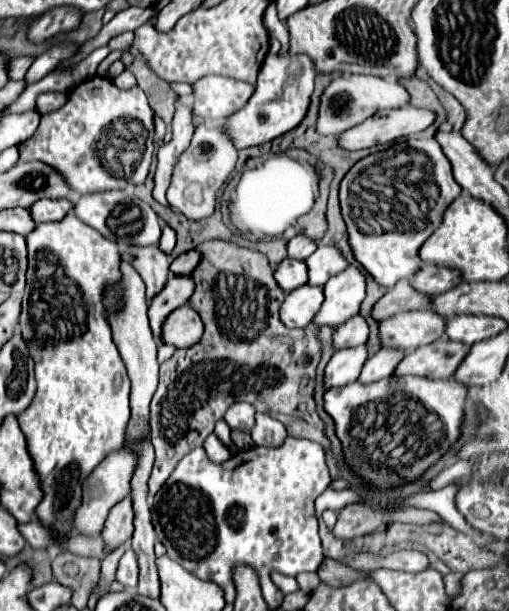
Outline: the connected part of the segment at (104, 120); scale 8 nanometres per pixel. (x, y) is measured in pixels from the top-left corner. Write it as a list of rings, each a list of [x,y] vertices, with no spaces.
[[[95,75],[73,87],[61,109],[41,115],[37,133],[19,145],[19,161],[45,161],[53,165],[65,177],[69,189],[79,195],[115,189],[115,179],[133,181],[139,167],[149,169],[155,141],[153,115],[139,85],[119,89],[109,77]]]

